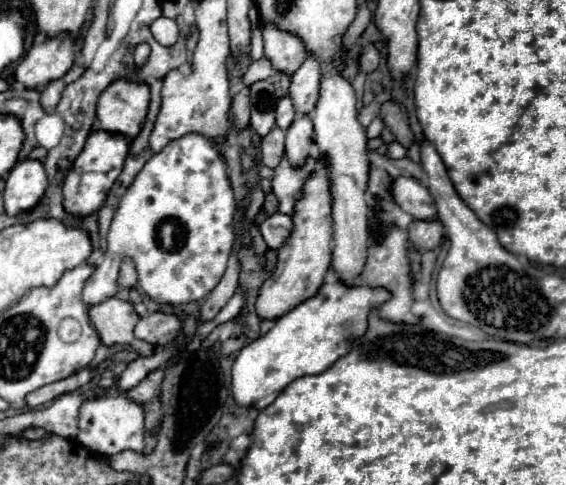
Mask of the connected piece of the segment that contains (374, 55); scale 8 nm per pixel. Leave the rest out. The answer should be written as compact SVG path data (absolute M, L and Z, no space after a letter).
M367 44L361 54L361 66L365 72L373 72L379 66L379 50L373 44Z

